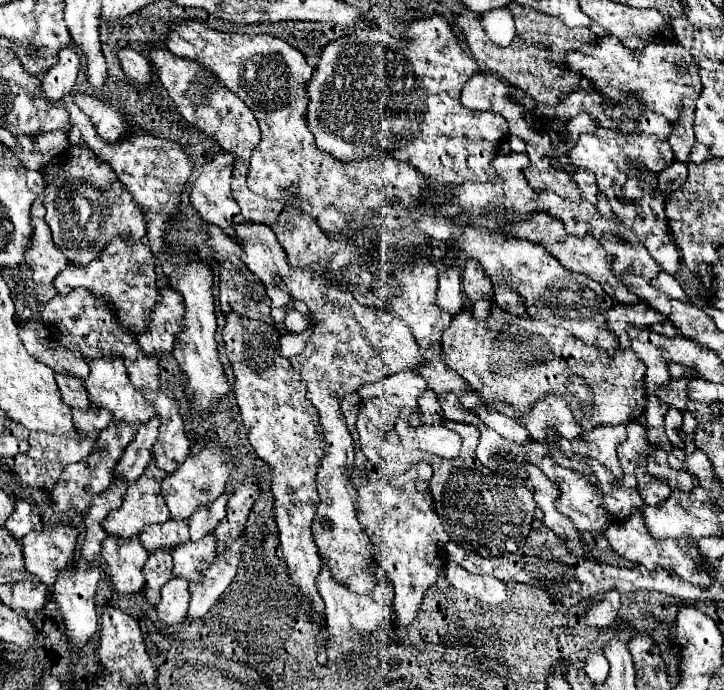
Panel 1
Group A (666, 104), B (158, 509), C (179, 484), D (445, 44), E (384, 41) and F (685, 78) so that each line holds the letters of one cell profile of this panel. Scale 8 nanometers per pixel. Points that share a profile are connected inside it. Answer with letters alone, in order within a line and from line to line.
A F
B
C
D E

